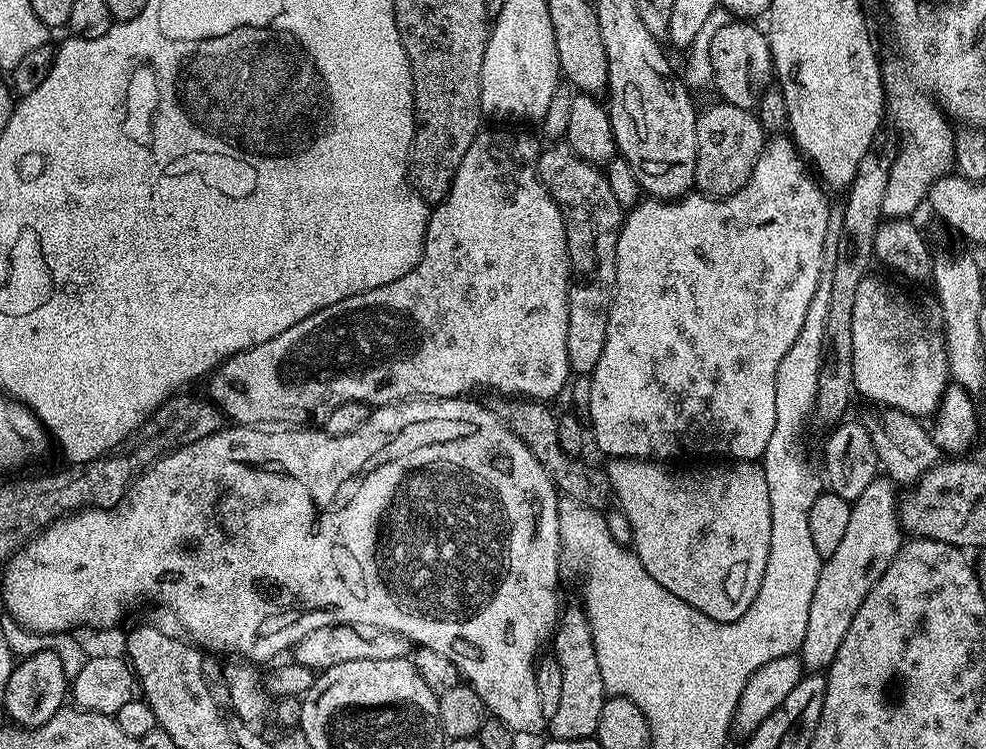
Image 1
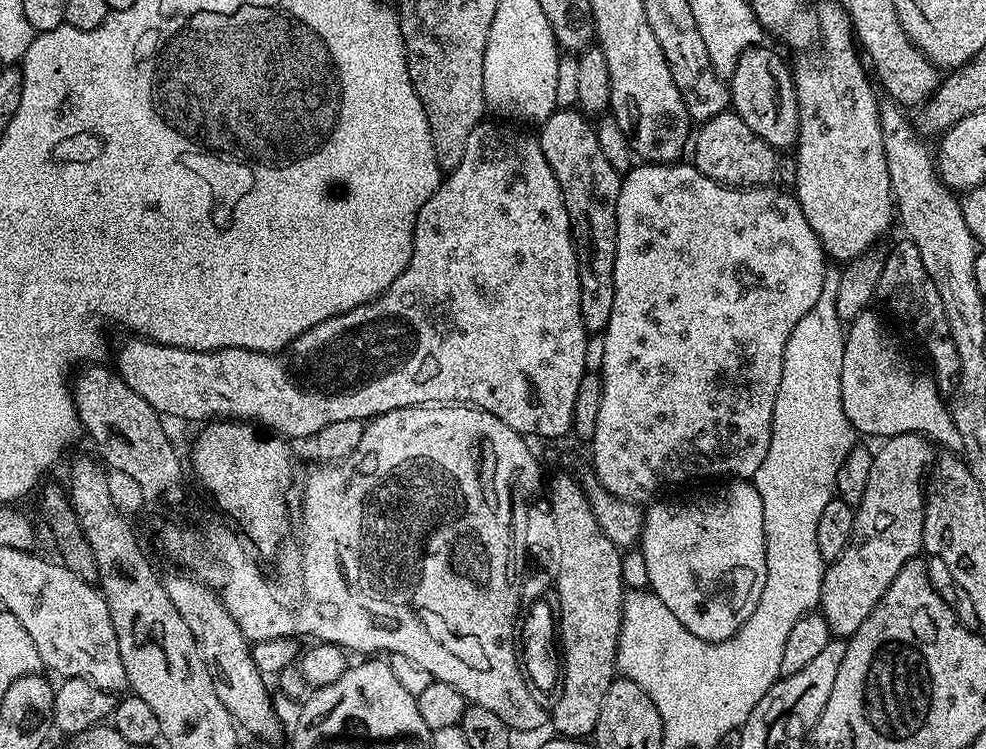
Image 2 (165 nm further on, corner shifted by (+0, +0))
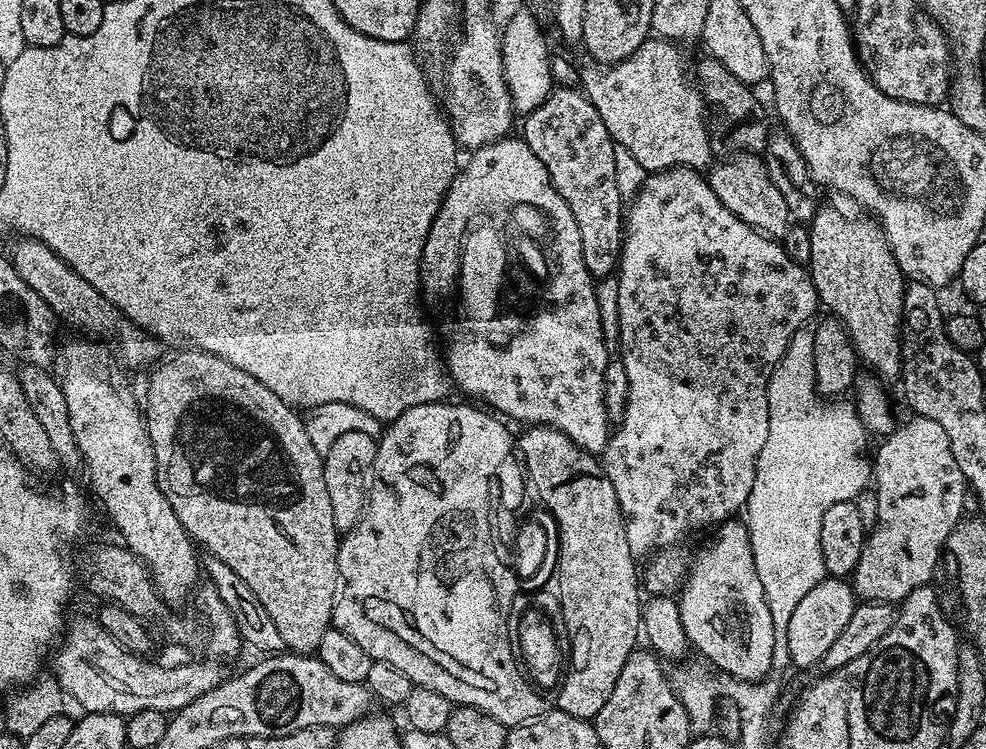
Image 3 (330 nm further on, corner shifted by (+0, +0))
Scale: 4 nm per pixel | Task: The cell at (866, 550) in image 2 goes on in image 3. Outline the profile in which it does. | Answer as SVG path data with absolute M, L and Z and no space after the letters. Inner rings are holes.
M913 415L912 420L901 423L895 430L889 432L887 436L879 441L880 449L874 456L874 491L878 500L878 520L876 528L867 533L862 558L858 558L858 566L852 571L850 583L859 599L867 602L869 600L880 600L883 604L899 605L900 601L905 600L911 592L918 590L918 586L923 584L932 584L934 578L932 575L936 572L936 567L940 564L940 551L945 551L950 534L954 530L956 523L965 515L964 512L964 492L966 496L966 485L962 470L958 470L958 462L954 462L954 454L950 450L950 438L946 438L946 430L938 426L938 422L933 422L931 418L922 418Z

